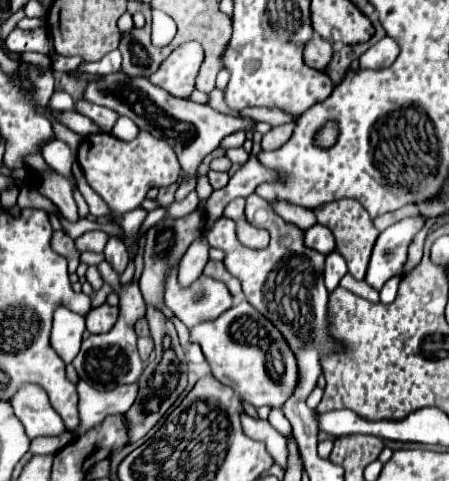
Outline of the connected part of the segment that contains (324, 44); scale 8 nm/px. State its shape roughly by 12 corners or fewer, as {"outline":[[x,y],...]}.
{"outline":[[318,35],[304,49],[304,61],[326,69],[334,55],[332,43]]}

